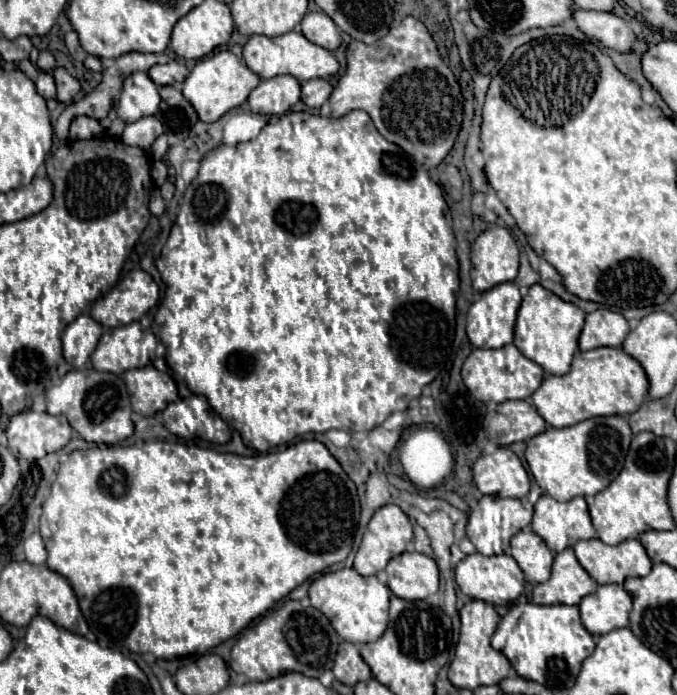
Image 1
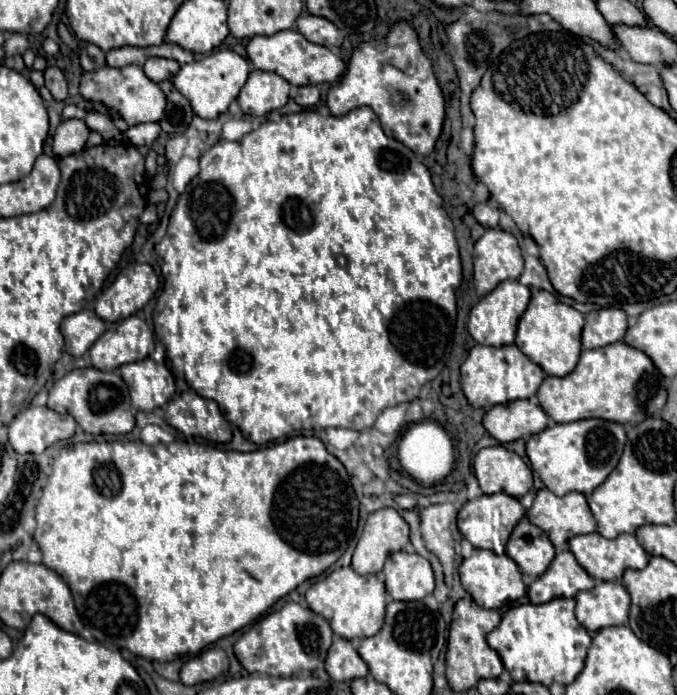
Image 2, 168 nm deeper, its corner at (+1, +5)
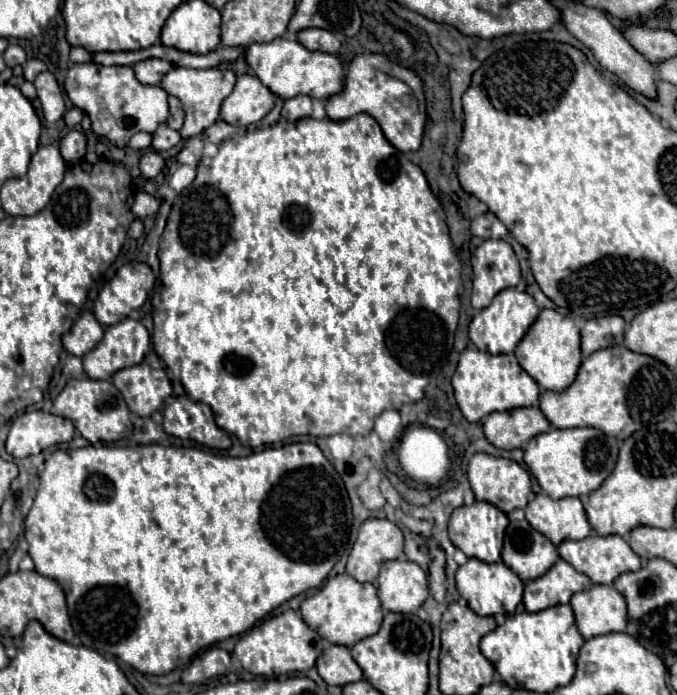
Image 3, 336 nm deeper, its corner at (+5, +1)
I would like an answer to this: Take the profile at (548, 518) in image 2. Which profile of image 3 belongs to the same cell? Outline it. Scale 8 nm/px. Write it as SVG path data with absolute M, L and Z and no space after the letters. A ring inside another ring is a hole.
M541 492L527 504L525 518L555 546L563 540L583 540L591 534L591 526L579 498L553 500Z

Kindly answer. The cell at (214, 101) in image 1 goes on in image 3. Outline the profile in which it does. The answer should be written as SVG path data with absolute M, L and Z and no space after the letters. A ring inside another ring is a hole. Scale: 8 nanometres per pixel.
M173 66L161 80L161 88L167 94L173 94L181 100L183 108L185 108L185 124L181 128L181 138L193 138L197 134L201 134L205 128L209 128L211 124L215 124L215 120L219 118L219 108L221 102L231 94L235 86L235 74L231 70L219 70L219 68L207 68L207 70L195 70L195 68L181 68L181 66Z

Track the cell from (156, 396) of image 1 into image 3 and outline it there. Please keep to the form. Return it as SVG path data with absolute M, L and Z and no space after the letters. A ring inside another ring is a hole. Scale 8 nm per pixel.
M147 362L115 372L113 384L137 416L151 416L155 410L161 410L165 398L171 394L171 382L165 370L155 370Z

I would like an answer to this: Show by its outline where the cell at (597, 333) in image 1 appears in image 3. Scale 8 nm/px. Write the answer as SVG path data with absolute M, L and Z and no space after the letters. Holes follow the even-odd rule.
M603 316L599 320L589 320L581 328L581 350L589 356L601 348L623 344L625 320L621 316Z

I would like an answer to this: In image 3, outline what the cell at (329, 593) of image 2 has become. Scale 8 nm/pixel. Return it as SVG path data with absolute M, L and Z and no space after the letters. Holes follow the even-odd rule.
M337 574L333 578L327 578L321 590L301 602L301 614L305 624L309 624L309 628L313 628L321 638L331 644L345 644L347 648L355 646L367 636L373 636L383 620L383 608L377 598L375 586L361 584L349 574Z

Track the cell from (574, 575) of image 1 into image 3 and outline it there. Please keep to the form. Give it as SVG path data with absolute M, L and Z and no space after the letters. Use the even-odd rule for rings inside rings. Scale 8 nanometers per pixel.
M559 560L545 576L525 584L523 604L527 612L541 612L557 604L569 604L575 592L591 588L591 580L569 562Z

